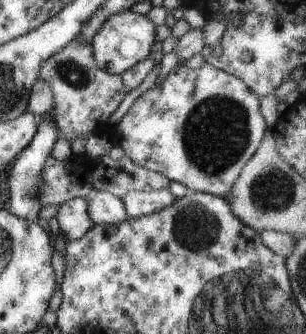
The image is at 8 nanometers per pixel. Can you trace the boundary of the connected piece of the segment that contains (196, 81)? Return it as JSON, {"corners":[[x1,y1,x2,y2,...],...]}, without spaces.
{"corners":[[209,63,201,68,181,66,172,70,159,87,152,87,138,97,120,122,112,124,117,142,135,164,161,173,170,181,181,182,189,191,215,196,229,195,230,188,241,174,242,168,259,148,267,126,259,111,260,96,232,74]]}

